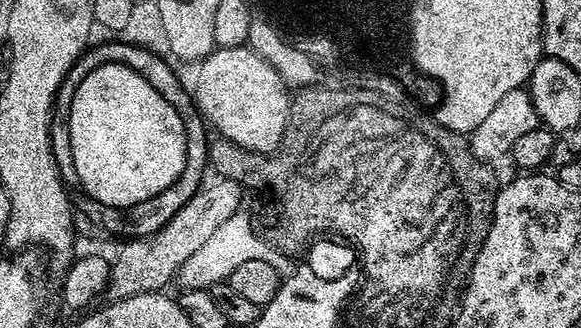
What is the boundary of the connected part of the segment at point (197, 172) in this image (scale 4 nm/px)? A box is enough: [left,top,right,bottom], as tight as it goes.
[76,39,211,239]

